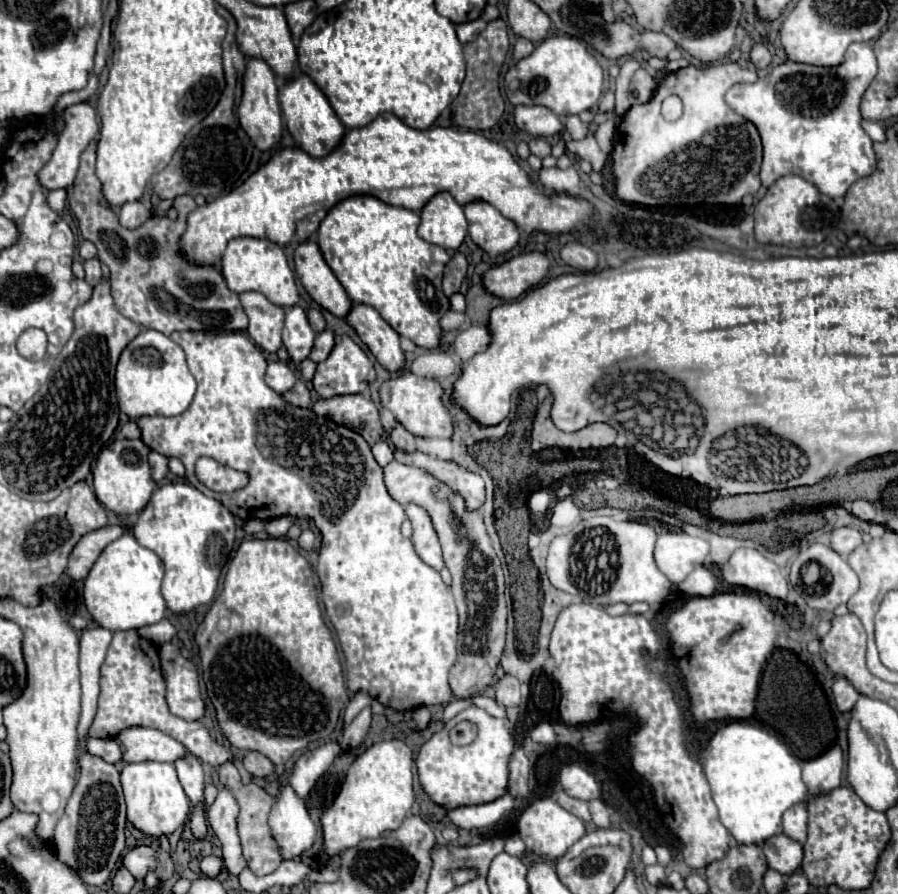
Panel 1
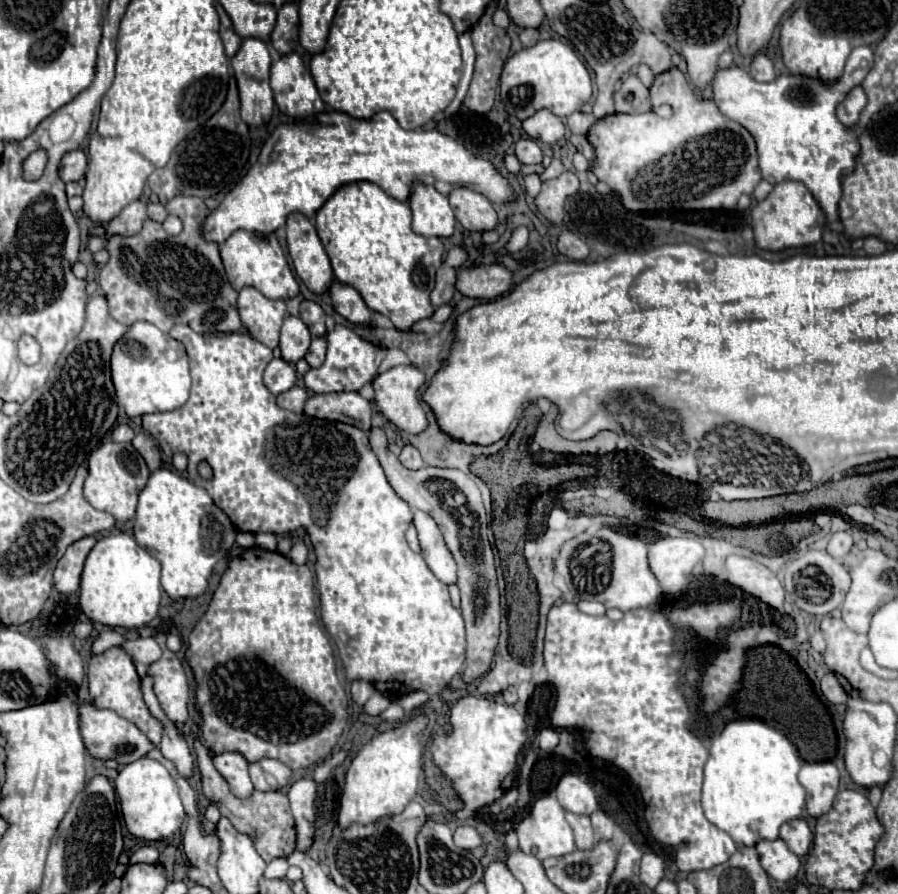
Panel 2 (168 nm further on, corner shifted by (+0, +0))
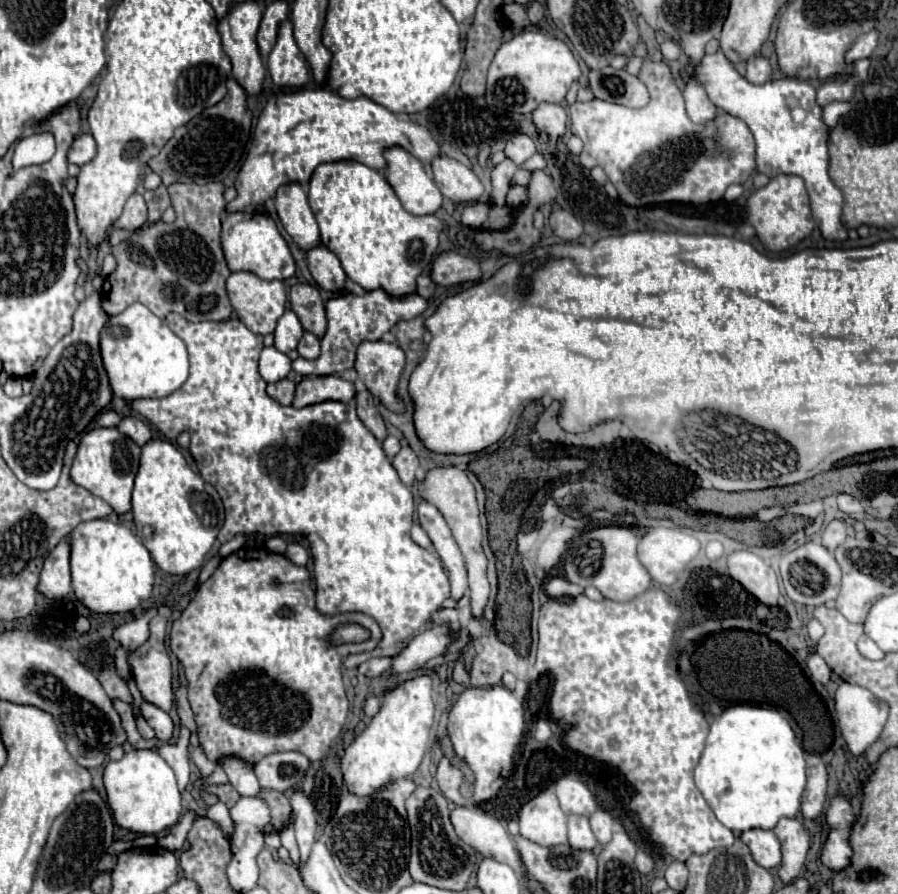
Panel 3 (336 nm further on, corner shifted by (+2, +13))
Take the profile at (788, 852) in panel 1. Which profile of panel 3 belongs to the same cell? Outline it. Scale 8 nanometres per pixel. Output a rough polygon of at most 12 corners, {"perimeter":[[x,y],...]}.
{"perimeter":[[773,831],[741,835],[753,859],[773,869],[781,865],[781,843]]}

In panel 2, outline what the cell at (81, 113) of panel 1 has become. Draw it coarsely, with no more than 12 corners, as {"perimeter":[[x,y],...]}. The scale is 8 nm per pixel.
{"perimeter":[[83,150],[63,156],[63,182],[81,180],[87,172]]}

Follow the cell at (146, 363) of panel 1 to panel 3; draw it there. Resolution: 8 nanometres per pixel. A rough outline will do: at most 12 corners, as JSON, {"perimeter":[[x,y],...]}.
{"perimeter":[[133,303],[101,331],[113,395],[167,397],[185,343]]}

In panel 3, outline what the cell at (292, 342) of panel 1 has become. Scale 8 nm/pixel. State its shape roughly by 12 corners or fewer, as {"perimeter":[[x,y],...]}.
{"perimeter":[[287,309],[277,321],[275,347],[289,353],[303,337],[299,317]]}

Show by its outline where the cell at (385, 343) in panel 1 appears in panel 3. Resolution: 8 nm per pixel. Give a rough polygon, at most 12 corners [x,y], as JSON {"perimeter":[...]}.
{"perimeter":[[311,249],[309,271],[321,289],[345,291],[347,275],[335,253]]}

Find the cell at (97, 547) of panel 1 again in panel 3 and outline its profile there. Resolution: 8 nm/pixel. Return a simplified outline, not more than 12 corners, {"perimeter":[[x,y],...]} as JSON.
{"perimeter":[[71,545],[45,559],[37,591],[59,599],[71,591]]}

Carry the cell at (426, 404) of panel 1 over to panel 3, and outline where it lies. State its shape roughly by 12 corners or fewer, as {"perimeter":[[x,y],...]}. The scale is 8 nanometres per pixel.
{"perimeter":[[385,341],[357,349],[359,381],[387,409],[405,413],[397,395],[405,353]]}

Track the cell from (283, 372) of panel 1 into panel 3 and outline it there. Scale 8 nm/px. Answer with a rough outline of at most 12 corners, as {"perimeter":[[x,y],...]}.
{"perimeter":[[265,347],[259,373],[267,383],[285,379],[291,359],[275,347]]}

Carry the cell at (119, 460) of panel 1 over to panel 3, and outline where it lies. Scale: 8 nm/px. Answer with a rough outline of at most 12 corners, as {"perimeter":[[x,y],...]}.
{"perimeter":[[95,427],[77,449],[71,479],[131,509],[141,447]]}

